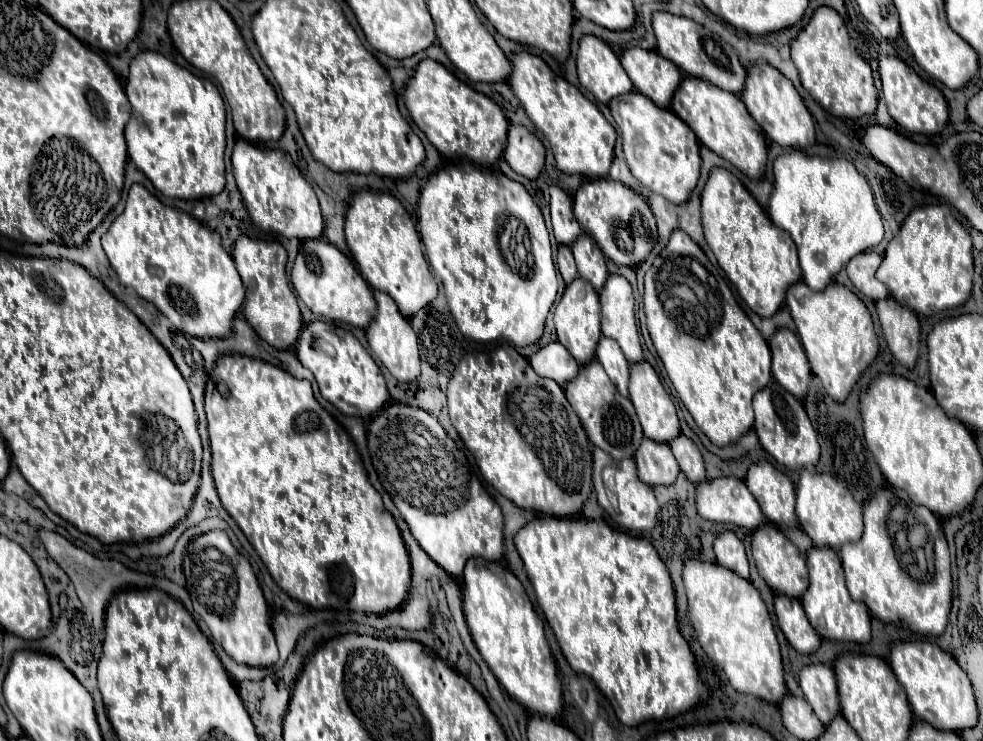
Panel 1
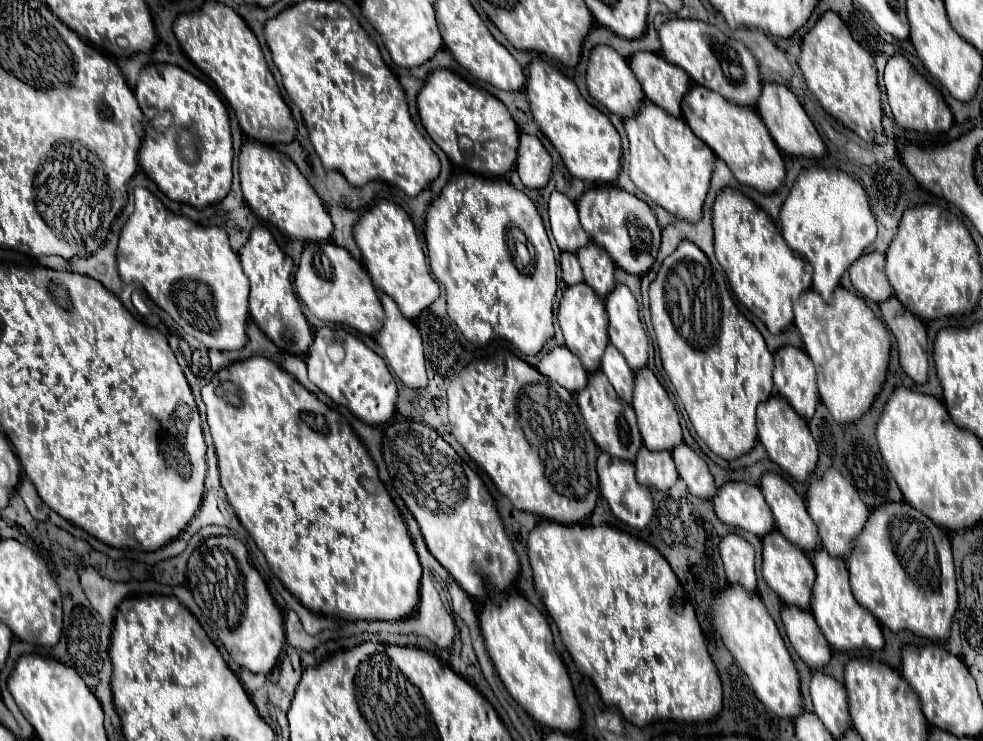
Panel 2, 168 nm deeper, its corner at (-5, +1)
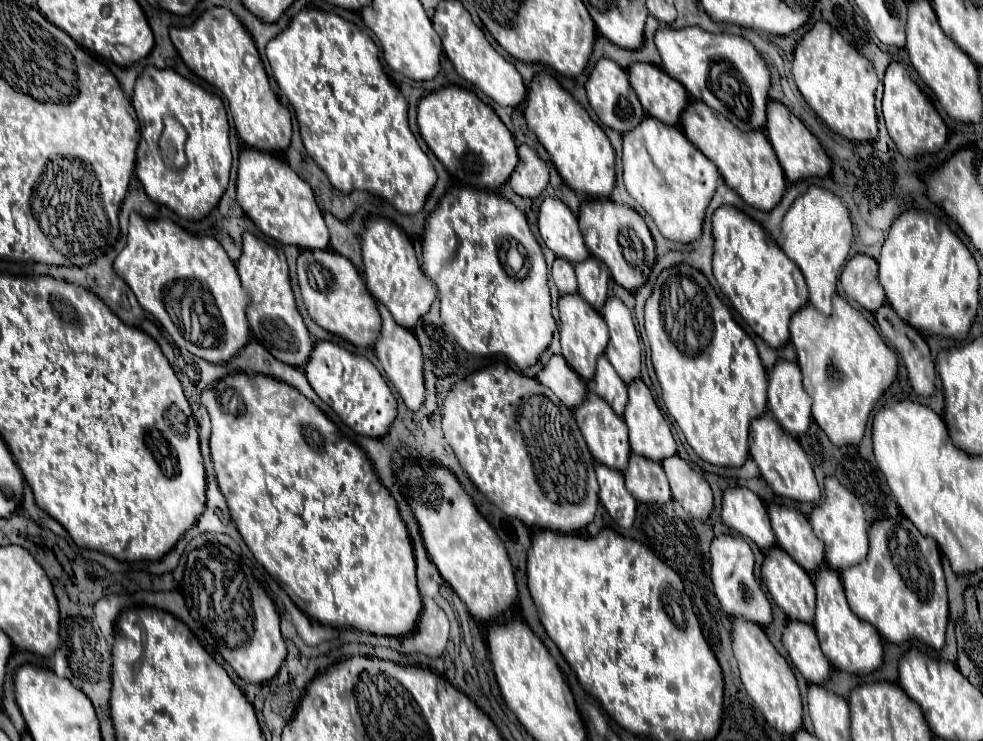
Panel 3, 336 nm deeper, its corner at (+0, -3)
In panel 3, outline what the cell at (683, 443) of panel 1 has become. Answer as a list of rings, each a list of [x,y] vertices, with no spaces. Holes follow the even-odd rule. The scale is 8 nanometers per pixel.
[[[679,455],[663,459],[661,465],[667,473],[673,499],[695,519],[707,519],[713,509],[713,493],[705,477],[691,469],[691,465]]]

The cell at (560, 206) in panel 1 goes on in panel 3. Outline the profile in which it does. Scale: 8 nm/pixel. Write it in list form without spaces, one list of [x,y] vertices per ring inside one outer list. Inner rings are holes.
[[[545,197],[539,207],[539,233],[545,245],[561,259],[577,263],[589,257],[577,227],[577,217],[555,197]]]

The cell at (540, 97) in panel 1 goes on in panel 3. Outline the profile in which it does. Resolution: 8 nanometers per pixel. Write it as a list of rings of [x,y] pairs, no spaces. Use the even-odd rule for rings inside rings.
[[[541,71],[529,85],[529,95],[523,107],[529,129],[537,135],[541,145],[551,155],[559,175],[573,189],[587,195],[609,197],[615,185],[615,151],[603,129],[589,117],[589,113],[567,93],[559,81]]]

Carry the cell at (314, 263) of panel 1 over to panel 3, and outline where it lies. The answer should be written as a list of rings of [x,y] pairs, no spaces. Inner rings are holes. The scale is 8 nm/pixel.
[[[327,249],[303,251],[297,259],[297,277],[307,313],[319,327],[357,347],[369,347],[375,343],[381,331],[381,317],[375,299],[367,291],[363,279],[359,281],[359,273],[347,257]]]

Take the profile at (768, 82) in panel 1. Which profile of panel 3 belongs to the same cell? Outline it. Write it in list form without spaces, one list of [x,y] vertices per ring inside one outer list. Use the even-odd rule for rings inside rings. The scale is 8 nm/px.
[[[769,101],[767,105],[767,137],[779,157],[779,163],[787,175],[787,179],[793,183],[801,177],[825,177],[831,171],[831,161],[825,155],[823,147],[819,145],[817,137],[779,101]]]

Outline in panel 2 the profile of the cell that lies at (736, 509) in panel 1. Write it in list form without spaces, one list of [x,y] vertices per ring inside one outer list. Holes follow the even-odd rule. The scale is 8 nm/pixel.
[[[728,481],[718,489],[712,503],[718,519],[730,527],[740,527],[758,537],[774,529],[774,517],[758,485]]]

